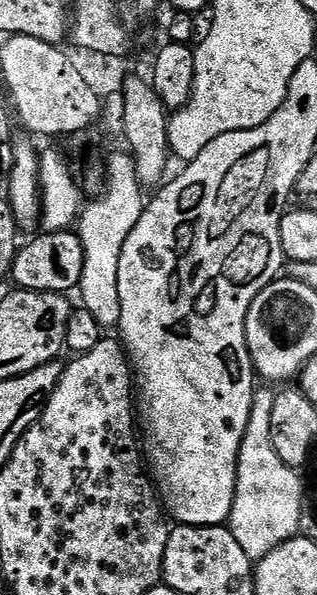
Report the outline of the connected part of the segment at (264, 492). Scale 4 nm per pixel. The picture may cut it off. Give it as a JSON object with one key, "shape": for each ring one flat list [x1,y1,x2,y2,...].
{"shape":[[258,387,237,455,237,489,235,502,227,521,235,542,243,546,250,560,262,560,283,542,294,539,301,528,301,480,296,467,289,467,279,458,271,438,271,410,274,393]]}

